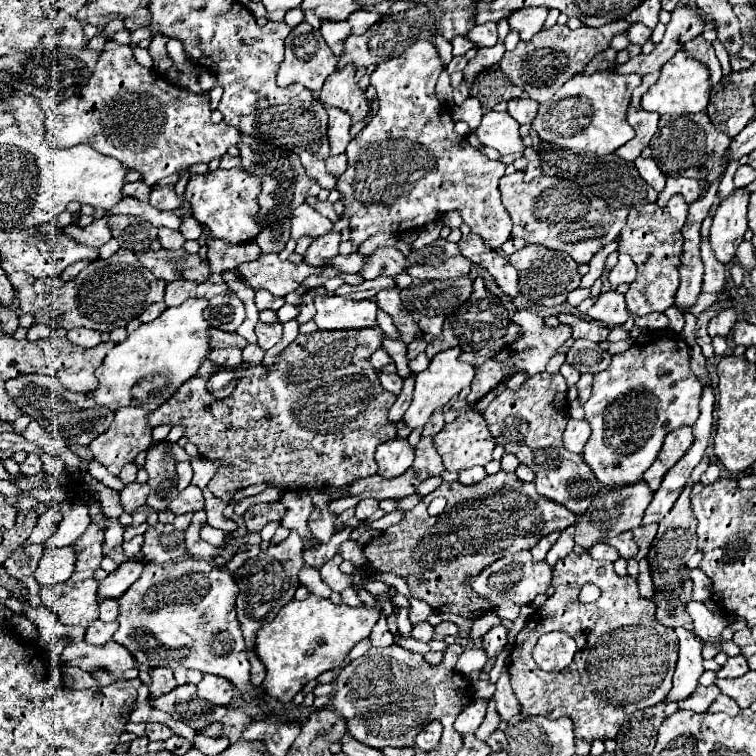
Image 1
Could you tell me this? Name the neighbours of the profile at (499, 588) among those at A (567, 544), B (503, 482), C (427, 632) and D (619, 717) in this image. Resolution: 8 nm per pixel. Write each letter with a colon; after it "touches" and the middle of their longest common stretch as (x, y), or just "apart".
A: touches (548, 563)
B: touches (483, 570)
C: apart
D: touches (551, 576)

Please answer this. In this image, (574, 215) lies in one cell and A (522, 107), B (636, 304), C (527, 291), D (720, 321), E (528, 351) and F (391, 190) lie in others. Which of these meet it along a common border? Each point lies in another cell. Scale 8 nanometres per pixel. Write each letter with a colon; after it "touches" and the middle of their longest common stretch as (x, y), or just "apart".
A: apart
B: touches (625, 224)
C: touches (554, 250)
D: apart
E: apart
F: touches (503, 206)

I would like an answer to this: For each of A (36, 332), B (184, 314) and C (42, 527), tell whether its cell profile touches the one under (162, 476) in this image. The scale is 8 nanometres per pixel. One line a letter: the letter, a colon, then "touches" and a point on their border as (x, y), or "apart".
A: apart
B: apart
C: apart

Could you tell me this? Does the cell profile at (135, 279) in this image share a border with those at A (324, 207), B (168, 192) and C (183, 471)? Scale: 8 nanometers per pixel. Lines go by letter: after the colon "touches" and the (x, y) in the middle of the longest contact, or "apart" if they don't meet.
A: apart
B: apart
C: apart

